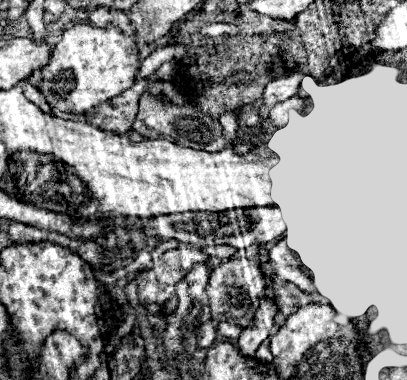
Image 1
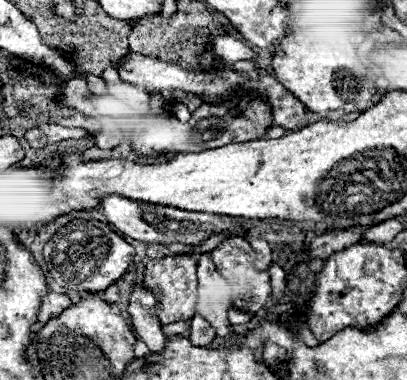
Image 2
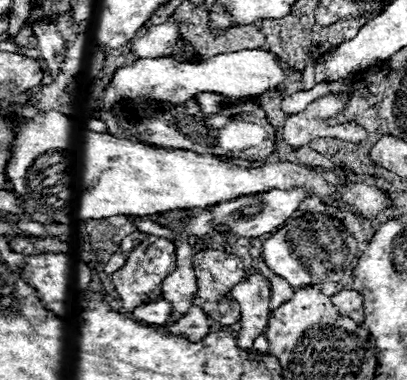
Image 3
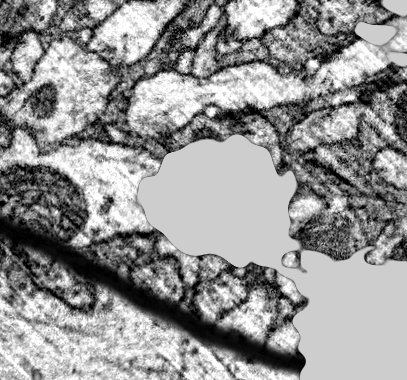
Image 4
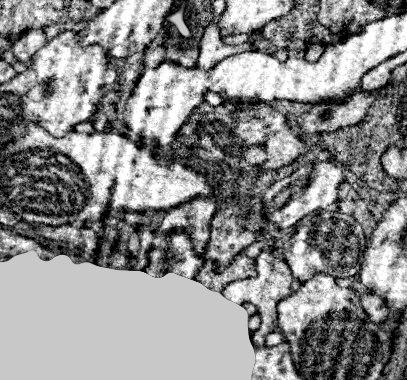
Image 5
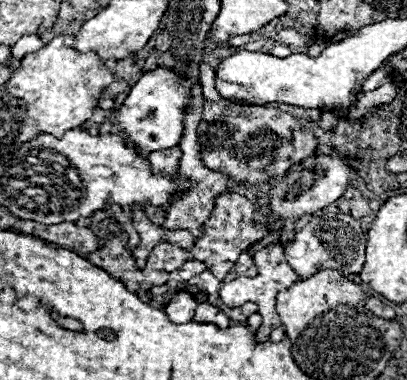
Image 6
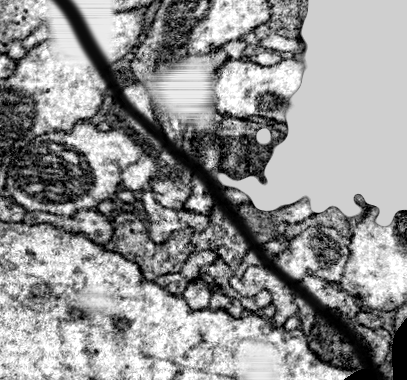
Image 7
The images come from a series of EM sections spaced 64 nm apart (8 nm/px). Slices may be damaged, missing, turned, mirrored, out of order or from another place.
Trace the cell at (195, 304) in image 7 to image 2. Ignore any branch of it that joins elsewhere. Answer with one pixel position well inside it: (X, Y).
(239, 317)

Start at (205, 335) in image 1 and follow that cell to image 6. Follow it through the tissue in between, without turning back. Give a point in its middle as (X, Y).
(206, 313)

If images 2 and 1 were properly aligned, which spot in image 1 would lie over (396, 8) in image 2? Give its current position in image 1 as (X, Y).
(10, 8)

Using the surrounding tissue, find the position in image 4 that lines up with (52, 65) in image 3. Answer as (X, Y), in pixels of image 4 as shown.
(27, 73)

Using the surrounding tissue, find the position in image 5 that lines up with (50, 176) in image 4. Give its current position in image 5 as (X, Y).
(58, 157)

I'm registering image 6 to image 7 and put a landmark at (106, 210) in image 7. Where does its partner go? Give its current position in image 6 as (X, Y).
(91, 221)

